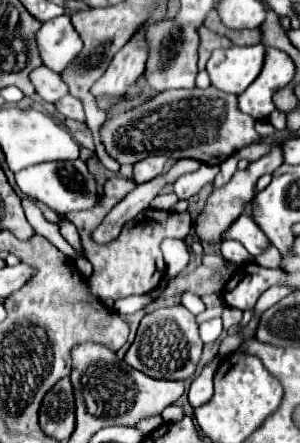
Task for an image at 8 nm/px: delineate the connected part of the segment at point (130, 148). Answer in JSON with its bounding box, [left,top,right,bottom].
[100,86,260,166]

